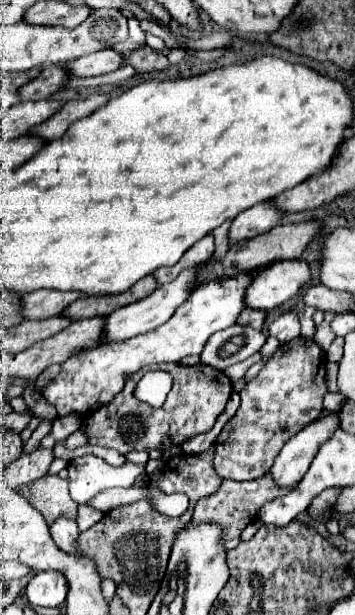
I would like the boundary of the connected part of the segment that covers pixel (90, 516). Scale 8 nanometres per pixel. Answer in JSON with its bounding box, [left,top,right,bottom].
[76,506,102,532]

